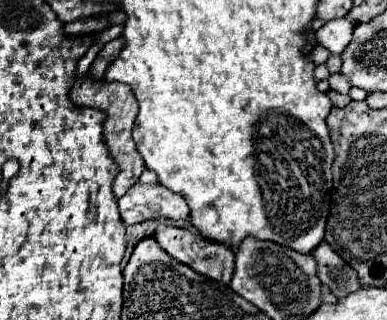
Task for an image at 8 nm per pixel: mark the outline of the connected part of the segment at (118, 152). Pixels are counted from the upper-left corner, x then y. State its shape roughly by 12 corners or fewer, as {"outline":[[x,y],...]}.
{"outline":[[75,80],[77,106],[107,112],[105,140],[121,198],[145,170],[131,130],[137,100],[121,82]]}

